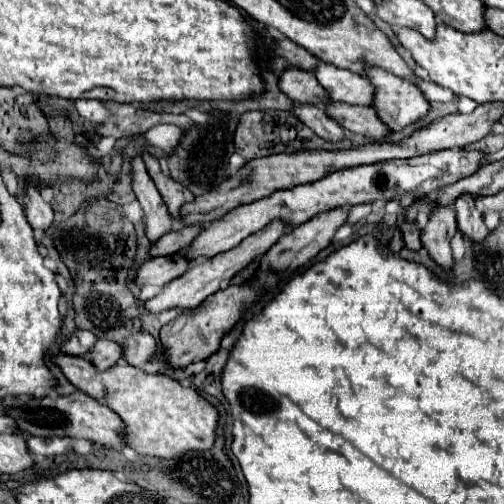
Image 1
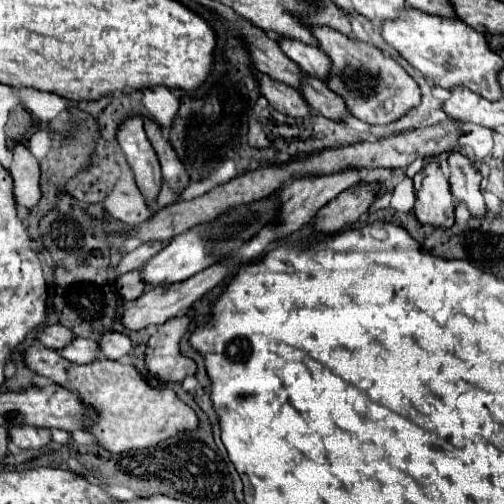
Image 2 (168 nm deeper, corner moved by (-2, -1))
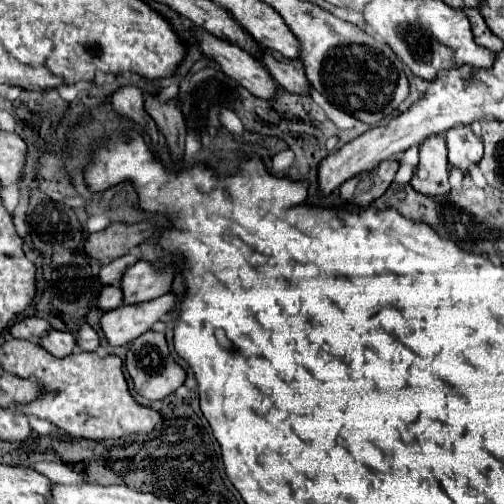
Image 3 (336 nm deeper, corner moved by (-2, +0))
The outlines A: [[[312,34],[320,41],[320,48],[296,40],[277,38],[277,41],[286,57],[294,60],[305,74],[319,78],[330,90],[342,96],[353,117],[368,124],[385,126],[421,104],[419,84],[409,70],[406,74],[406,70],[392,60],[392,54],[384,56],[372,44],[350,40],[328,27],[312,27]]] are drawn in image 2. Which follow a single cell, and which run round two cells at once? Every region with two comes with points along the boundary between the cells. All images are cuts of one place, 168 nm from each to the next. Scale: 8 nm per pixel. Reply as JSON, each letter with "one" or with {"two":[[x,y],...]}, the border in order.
{"A":{"two":[[320,47],[329,57],[331,64],[330,73],[326,78],[327,82]]}}

